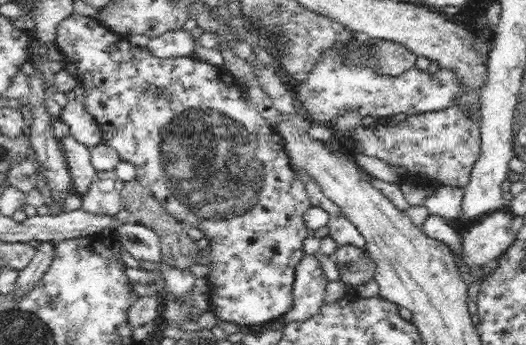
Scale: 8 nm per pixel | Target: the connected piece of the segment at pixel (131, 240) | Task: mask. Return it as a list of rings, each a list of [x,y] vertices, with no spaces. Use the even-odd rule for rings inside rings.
[[[130,221],[122,230],[114,233],[116,239],[134,259],[159,263],[162,261],[161,241],[148,226]]]

